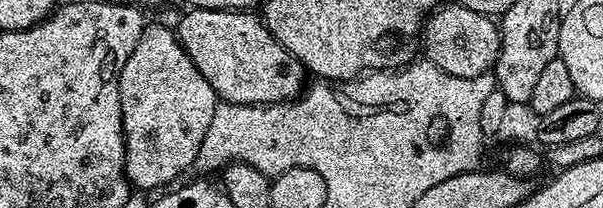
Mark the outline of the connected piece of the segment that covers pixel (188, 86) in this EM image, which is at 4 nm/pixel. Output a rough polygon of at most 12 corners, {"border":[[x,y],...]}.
{"border":[[172,26],[119,76],[127,180],[194,166],[217,98]]}

